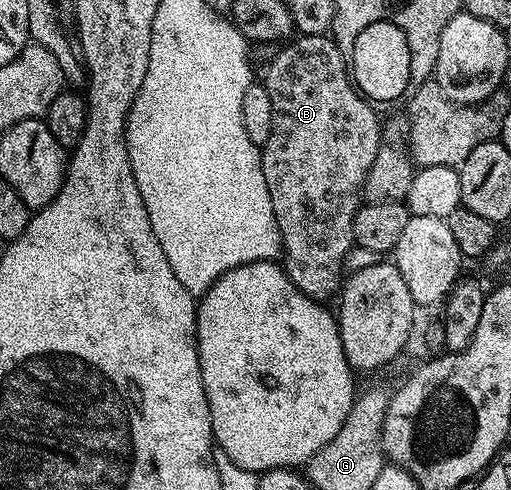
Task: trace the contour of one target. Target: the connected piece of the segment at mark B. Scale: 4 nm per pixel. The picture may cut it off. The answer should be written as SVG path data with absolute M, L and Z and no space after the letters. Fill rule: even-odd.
M330 34L299 35L276 51L279 52L272 57L265 78L273 101L273 133L269 133L269 141L261 148L261 154L265 185L269 185L269 201L273 201L273 213L283 242L281 266L301 293L310 299L327 301L340 290L347 254L355 246L353 217L361 206L365 177L379 155L381 119L375 116L376 108L351 82L341 49Z

